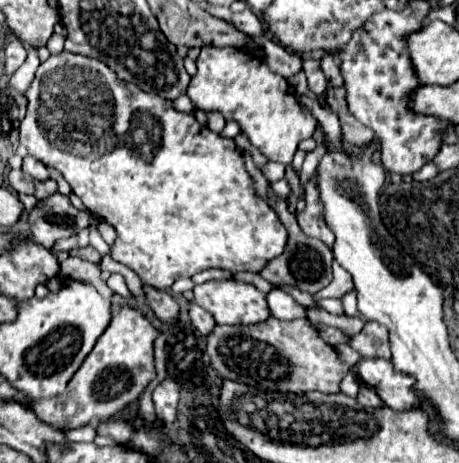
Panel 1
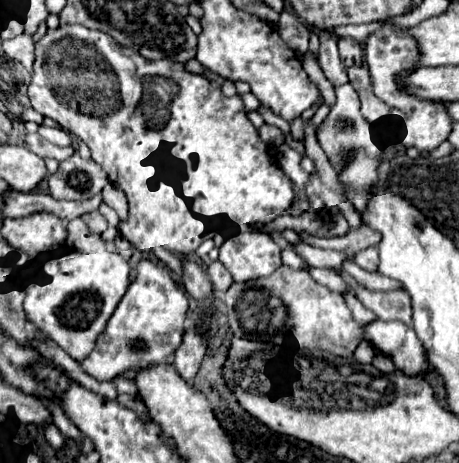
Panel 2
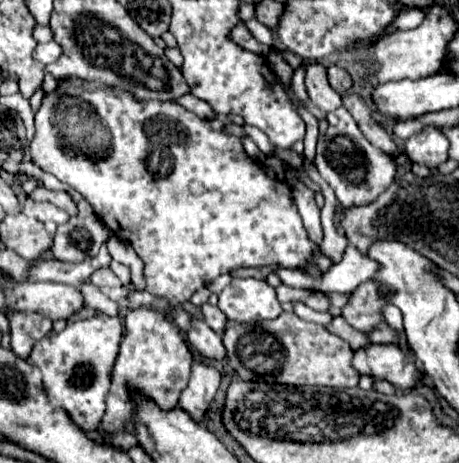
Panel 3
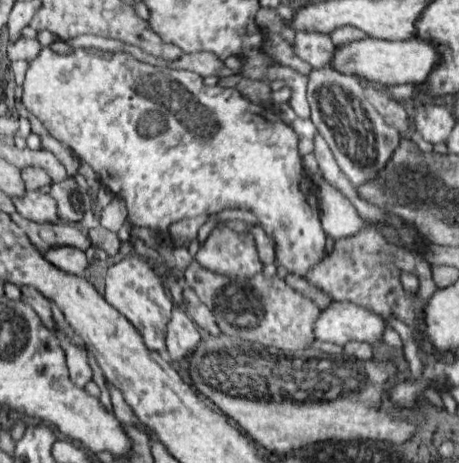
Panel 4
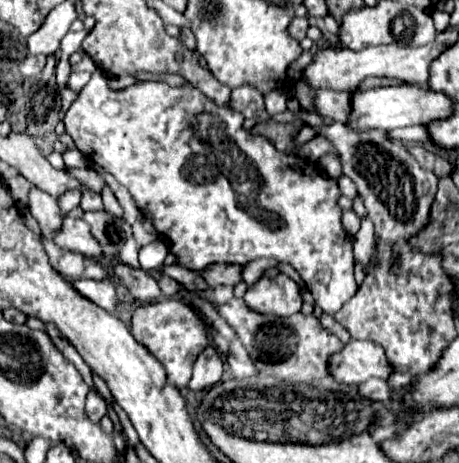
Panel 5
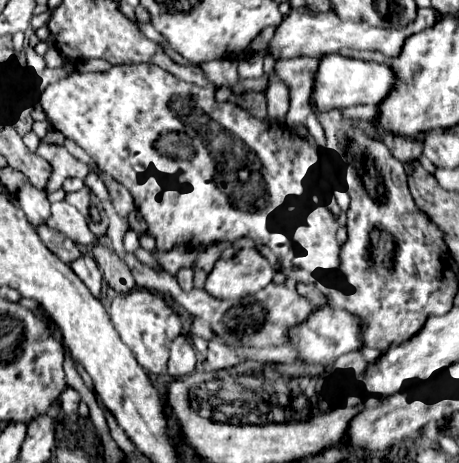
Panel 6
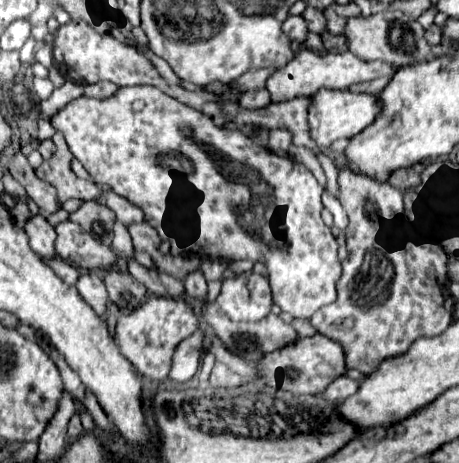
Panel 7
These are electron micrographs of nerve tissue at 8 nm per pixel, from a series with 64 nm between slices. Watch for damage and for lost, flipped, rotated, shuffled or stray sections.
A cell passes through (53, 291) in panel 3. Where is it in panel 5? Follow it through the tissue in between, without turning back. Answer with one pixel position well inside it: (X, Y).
(102, 293)

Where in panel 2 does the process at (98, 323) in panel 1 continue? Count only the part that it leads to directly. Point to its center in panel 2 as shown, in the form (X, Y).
(70, 300)

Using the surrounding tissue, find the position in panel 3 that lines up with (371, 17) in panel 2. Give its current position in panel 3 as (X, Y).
(352, 36)

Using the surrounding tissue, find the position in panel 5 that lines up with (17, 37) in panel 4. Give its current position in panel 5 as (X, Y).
(67, 66)

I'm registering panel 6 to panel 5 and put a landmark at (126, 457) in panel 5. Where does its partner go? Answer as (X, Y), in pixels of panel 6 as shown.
(105, 446)

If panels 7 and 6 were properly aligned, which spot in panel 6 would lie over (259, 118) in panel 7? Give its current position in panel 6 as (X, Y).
(252, 86)

